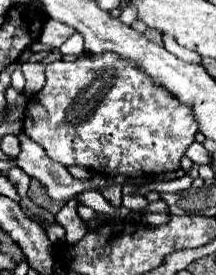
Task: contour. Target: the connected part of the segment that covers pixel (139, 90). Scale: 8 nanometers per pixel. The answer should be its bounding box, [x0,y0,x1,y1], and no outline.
[24,52,198,176]

